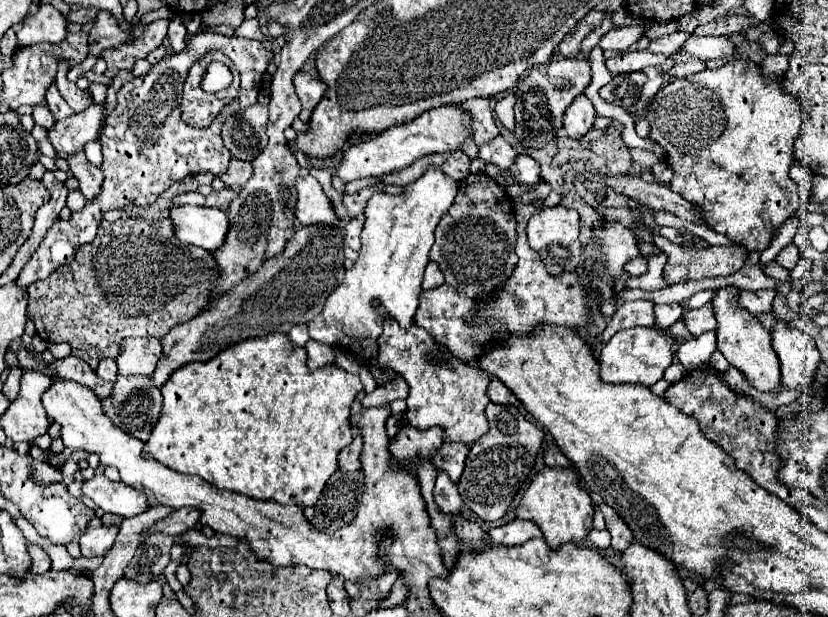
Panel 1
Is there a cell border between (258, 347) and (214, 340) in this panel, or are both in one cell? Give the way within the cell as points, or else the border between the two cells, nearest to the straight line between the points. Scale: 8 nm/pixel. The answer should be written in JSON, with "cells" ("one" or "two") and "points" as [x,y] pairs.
{"cells":"two","points":[[161,387],[178,368],[182,368],[182,366],[190,362],[212,360],[222,350],[228,349],[228,346],[273,333],[288,335]]}

